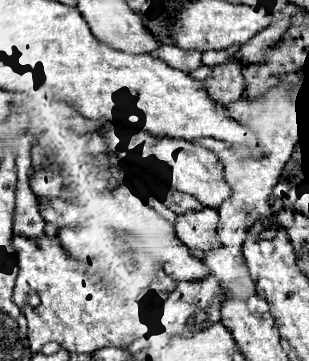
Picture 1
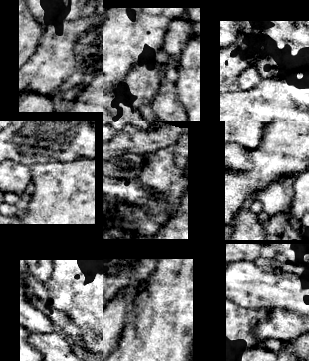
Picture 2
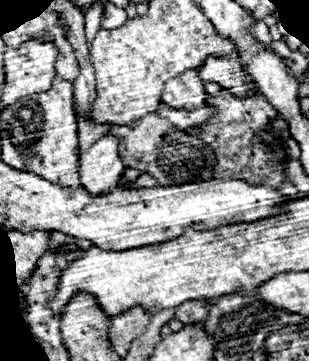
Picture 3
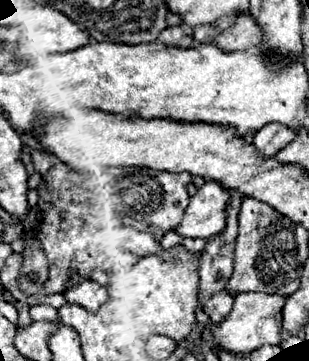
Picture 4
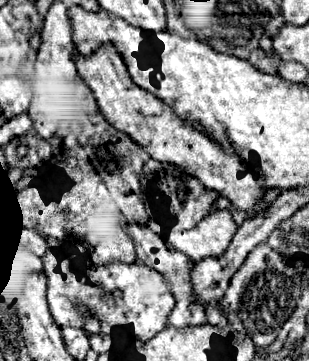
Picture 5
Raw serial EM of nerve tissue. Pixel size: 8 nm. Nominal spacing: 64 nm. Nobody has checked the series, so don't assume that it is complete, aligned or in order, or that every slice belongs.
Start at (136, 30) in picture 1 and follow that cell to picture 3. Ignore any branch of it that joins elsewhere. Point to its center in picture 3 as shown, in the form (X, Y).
(308, 292)

